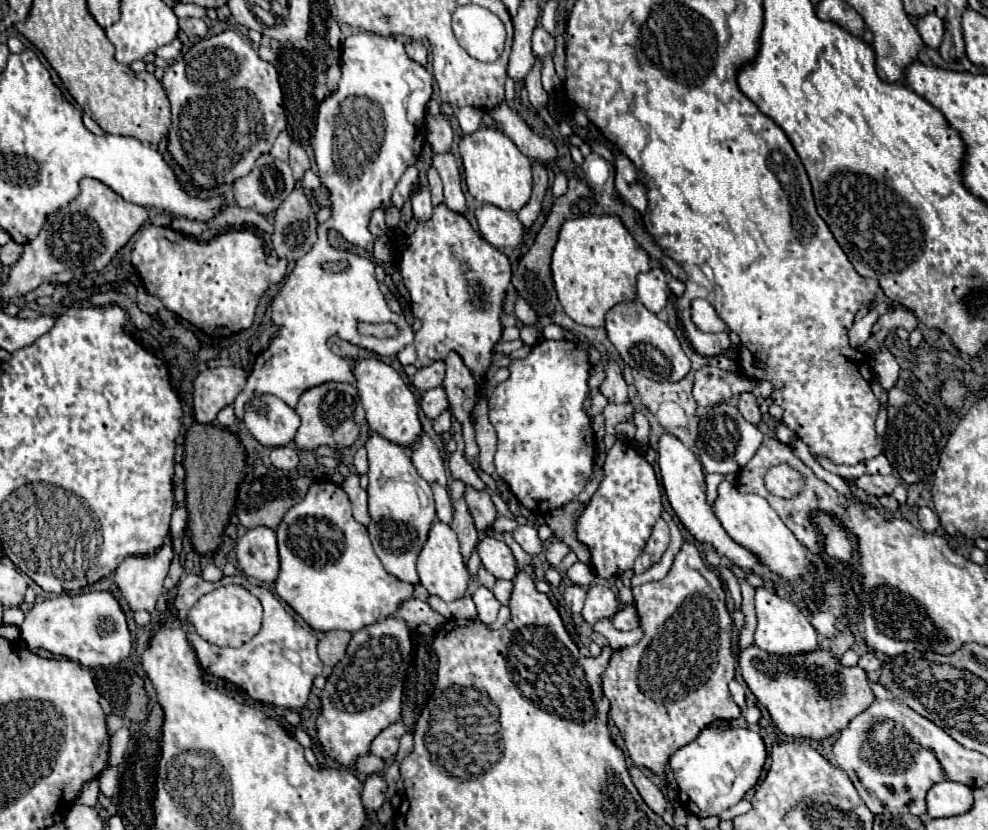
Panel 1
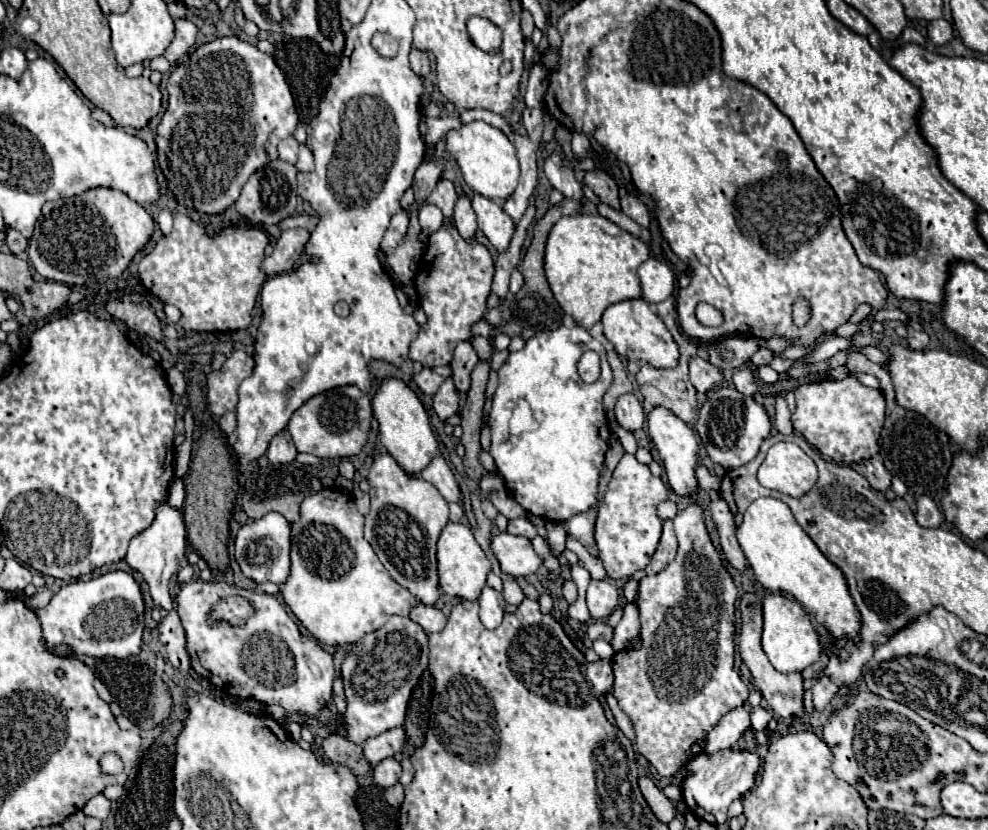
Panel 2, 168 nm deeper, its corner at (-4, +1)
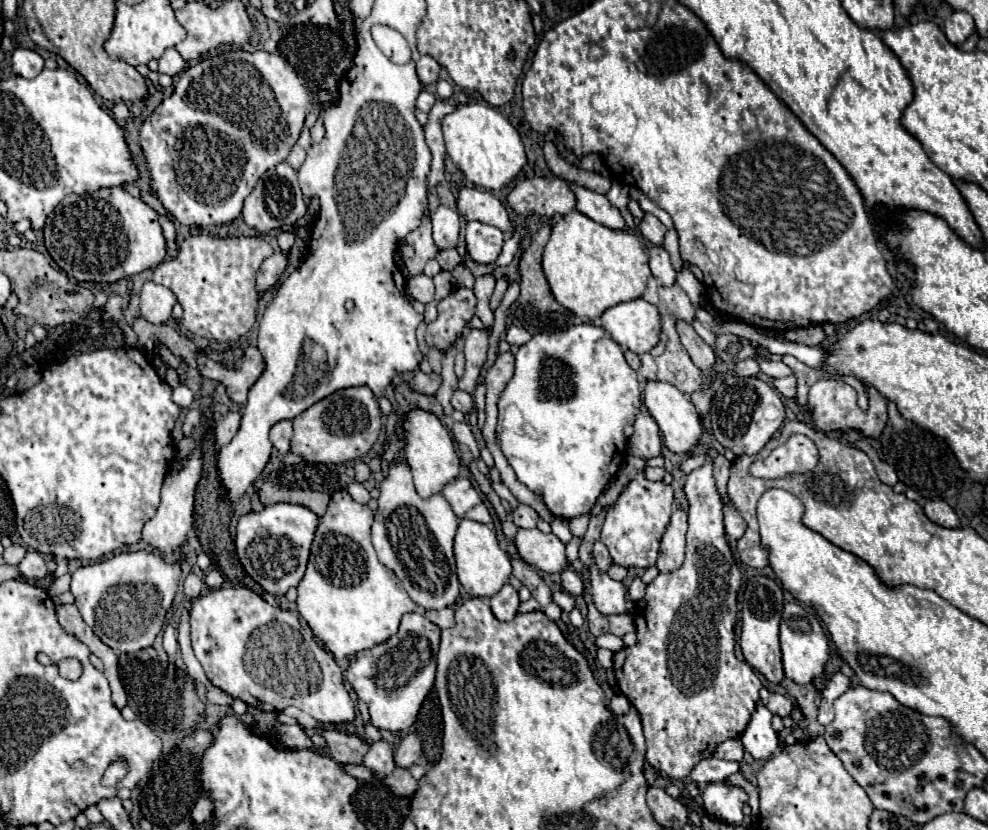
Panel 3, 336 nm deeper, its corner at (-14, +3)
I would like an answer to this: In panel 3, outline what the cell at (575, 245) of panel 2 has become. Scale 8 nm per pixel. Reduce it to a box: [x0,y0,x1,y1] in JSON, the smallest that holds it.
[542,210,652,322]

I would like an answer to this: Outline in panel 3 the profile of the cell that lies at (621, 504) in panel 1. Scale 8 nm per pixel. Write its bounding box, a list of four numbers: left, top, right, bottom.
[600,472,674,568]

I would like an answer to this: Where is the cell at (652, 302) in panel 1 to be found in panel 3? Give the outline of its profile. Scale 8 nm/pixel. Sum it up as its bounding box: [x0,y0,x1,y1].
[648,246,676,286]

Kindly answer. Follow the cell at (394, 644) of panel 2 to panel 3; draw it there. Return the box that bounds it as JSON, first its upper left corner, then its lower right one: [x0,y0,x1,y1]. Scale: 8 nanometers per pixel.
[346,612,440,732]

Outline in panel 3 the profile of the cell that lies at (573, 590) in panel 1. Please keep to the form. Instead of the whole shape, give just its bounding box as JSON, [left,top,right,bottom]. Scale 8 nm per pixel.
[560,568,584,596]

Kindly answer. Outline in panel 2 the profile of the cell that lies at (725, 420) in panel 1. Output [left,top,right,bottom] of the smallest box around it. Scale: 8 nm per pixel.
[696,386,772,470]

